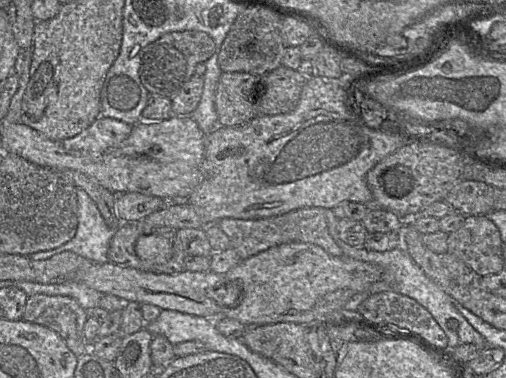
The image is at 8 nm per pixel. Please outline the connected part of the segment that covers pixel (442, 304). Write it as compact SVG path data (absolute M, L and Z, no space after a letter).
M326 209L326 218L329 233L345 256L380 266L383 270L381 280L389 285L391 291L416 300L431 313L448 338L447 348L453 349L465 343L475 344L481 349L488 346L485 338L470 325L455 307L455 299L424 273L424 271L413 261L403 245L384 252L368 250L364 247L351 246L339 237L338 222L340 219L335 216L332 209Z

